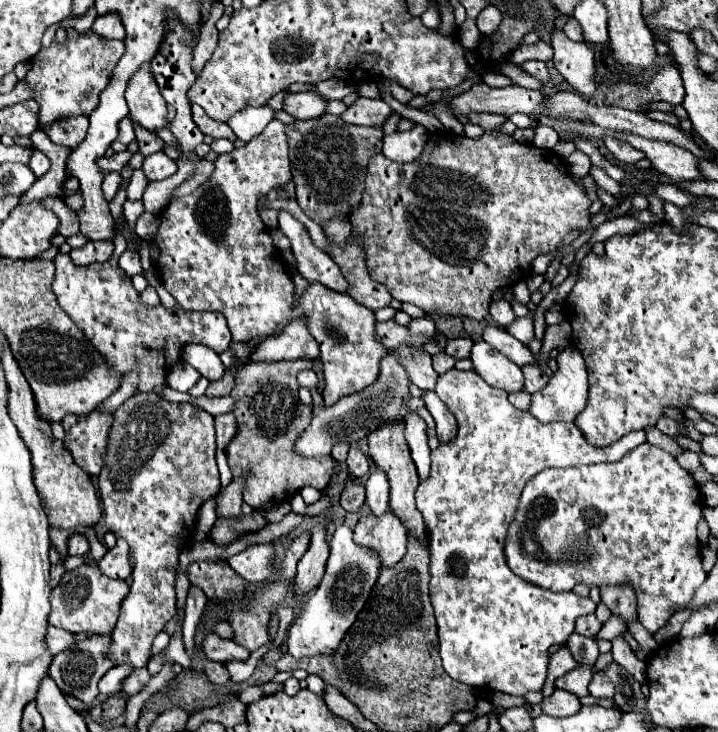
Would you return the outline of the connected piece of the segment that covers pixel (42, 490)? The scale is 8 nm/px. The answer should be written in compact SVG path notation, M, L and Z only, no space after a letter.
M5 338L1 340L1 350L3 350L1 358L3 358L3 368L5 368L5 378L9 384L9 416L13 424L17 426L21 438L25 440L27 448L31 450L33 474L35 474L33 478L35 478L39 496L47 502L49 526L61 528L61 530L77 530L77 528L95 526L101 518L101 506L97 500L95 486L91 484L91 478L73 462L73 456L71 452L65 450L63 442L53 436L51 422L37 414L37 400L33 400L33 390L29 388L29 382L25 380L15 358L11 356L11 350Z

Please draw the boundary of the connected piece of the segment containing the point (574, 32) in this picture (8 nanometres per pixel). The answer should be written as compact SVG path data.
M571 18L571 20L565 24L563 32L567 34L569 40L573 40L573 42L583 42L583 32L581 32L581 26L577 24L575 18Z

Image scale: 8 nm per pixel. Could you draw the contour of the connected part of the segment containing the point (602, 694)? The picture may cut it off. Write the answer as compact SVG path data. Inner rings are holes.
M597 672L597 674L593 676L593 680L591 680L591 684L589 684L589 692L591 692L591 696L595 696L595 698L607 698L607 700L613 700L613 694L615 694L611 680L609 680L603 672Z

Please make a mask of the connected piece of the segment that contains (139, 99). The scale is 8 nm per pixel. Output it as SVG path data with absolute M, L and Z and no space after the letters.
M143 64L129 80L125 100L131 110L131 120L143 126L145 130L155 134L157 130L169 126L167 102L159 92L159 86L149 70L149 64Z

